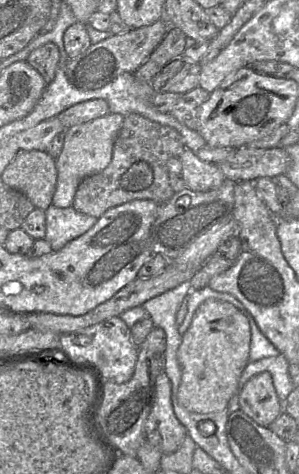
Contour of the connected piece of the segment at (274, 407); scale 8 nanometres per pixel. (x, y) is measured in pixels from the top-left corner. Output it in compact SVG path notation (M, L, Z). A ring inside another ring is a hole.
M261 372L248 380L241 391L239 405L259 425L269 427L282 414L282 402L272 375Z

